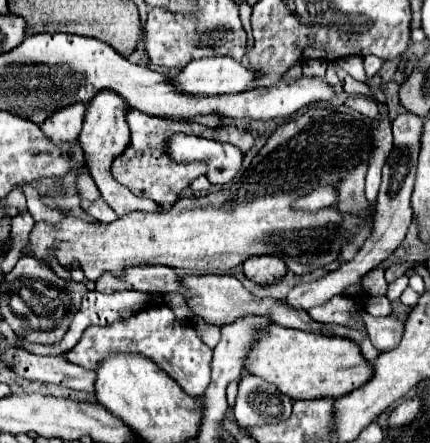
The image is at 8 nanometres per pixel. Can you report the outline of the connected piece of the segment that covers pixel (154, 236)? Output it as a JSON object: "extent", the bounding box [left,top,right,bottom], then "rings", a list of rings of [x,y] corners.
{"extent":[23,110,371,280],"rings":[[[307,110],[305,114],[293,118],[277,126],[277,130],[269,136],[265,146],[257,154],[247,154],[243,160],[241,172],[235,180],[217,192],[209,192],[199,198],[181,198],[173,212],[155,212],[141,214],[131,212],[129,216],[117,218],[113,224],[89,224],[77,216],[69,216],[59,224],[37,222],[29,234],[29,242],[23,246],[37,260],[45,262],[49,256],[55,256],[57,264],[71,270],[77,264],[87,280],[97,280],[97,276],[111,272],[113,276],[123,276],[123,270],[129,266],[171,266],[185,268],[197,274],[223,274],[247,258],[253,256],[279,256],[295,274],[307,274],[315,268],[321,268],[333,262],[339,256],[339,248],[347,234],[355,234],[359,228],[359,220],[353,216],[343,216],[337,208],[327,208],[315,214],[309,212],[291,212],[291,202],[305,192],[311,192],[313,186],[321,184],[337,184],[339,178],[345,176],[349,168],[355,168],[359,162],[367,162],[371,152],[371,124],[357,120],[343,112],[327,112],[327,110]]]}

